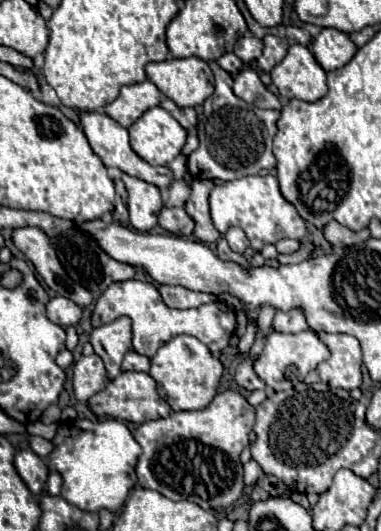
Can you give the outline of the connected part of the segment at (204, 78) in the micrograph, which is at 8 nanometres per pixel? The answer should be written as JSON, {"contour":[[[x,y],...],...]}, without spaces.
{"contour":[[[171,58],[149,62],[147,76],[157,88],[181,106],[199,106],[213,94],[213,72],[201,58]]]}

